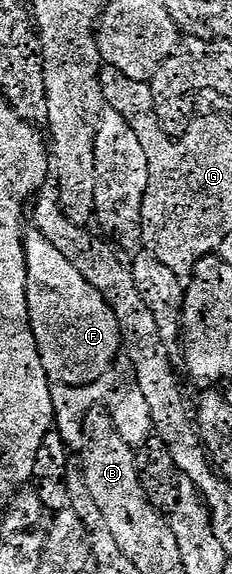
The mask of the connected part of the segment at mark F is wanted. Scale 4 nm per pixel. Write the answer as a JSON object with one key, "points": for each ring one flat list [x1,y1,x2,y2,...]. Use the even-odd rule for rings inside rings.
{"points":[[29,241,25,244,27,309,31,329,37,327,35,341,41,339,41,319,37,319,37,311,49,311,49,327,53,327,53,311,57,311,57,315,73,315,73,307,77,307,77,323,73,323,73,351,69,351,69,359,49,359,49,347,41,343,39,357,43,361,43,367,49,367,49,363,69,363,69,371,73,371,73,375,57,375,57,371,49,367,49,382,54,384,57,379,65,379,65,385,69,387,69,379,99,381,99,377,109,371,122,350,119,321,115,321,111,305,103,301,103,293,99,293,95,285,88,283,83,273,79,273,75,265,71,265,71,261,67,261,67,257,63,257,63,253,55,249,55,245,44,241,36,242],[37,299,41,299,41,307,37,307]]}

